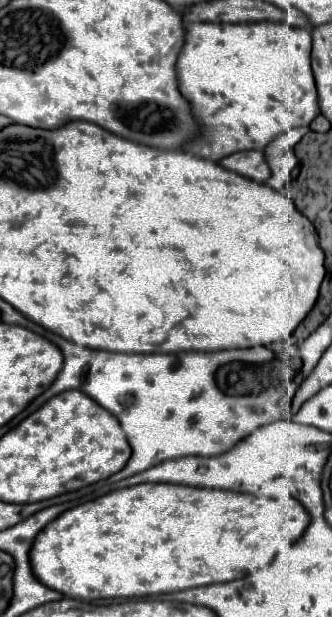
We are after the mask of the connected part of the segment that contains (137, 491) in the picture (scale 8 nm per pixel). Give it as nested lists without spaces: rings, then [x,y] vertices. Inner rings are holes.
[[[142,483],[64,511],[38,533],[30,551],[30,563],[34,575],[44,585],[74,599],[148,597],[240,579],[254,569],[266,567],[280,547],[296,543],[308,525],[308,511],[286,489],[280,489],[280,495],[274,499],[264,499],[210,487]]]

